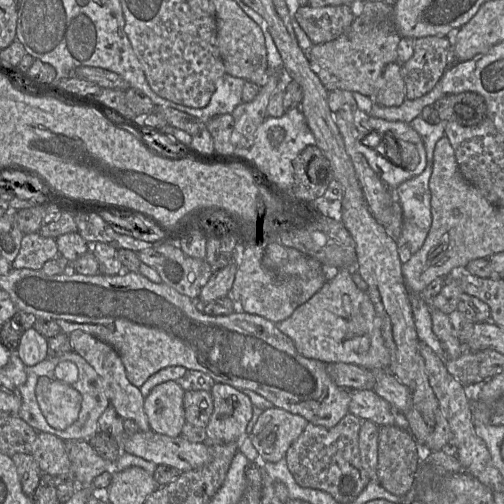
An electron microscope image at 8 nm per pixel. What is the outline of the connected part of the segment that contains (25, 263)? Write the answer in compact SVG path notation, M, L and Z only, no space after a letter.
M38 232L24 234L13 269L41 270L45 262L59 255L55 239L43 237Z

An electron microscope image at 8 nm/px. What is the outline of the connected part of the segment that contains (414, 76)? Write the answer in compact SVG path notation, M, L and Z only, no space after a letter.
M426 36L414 39L412 57L400 65L406 99L417 99L439 82L451 64L451 37Z

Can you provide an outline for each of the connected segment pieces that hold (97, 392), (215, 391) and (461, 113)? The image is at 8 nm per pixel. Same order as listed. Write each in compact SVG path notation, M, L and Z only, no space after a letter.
M73 350L25 369L27 379L19 389L21 406L17 416L37 432L53 434L63 441L90 441L99 431L100 416L110 405L95 369Z
M215 383L211 388L211 396L213 399L213 413L210 417L209 423L206 428L206 440L203 442L207 446L220 445L230 442L236 442L239 447L239 442L243 440L246 433L246 428L253 416L253 404L250 398L240 390L222 383Z
M463 92L460 94L445 95L430 106L436 110L440 121L453 121L466 127L479 125L487 116L487 105L485 100L476 92Z

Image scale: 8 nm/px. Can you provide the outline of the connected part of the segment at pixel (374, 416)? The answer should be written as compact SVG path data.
M374 390L349 391L349 412L359 417L362 421L369 420L374 422L378 427L397 425L398 414Z

